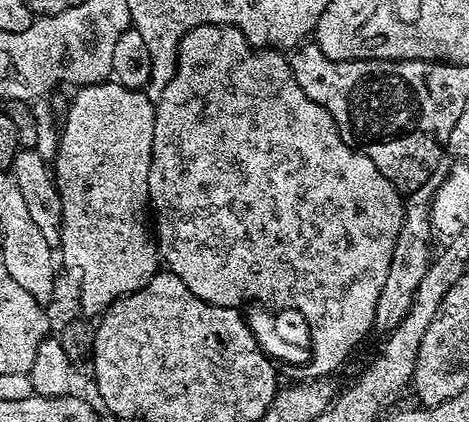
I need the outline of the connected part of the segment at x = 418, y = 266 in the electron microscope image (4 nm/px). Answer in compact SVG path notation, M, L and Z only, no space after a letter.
M425 182L415 193L404 199L405 215L399 228L399 236L395 240L395 252L391 252L391 268L387 272L387 280L383 283L383 292L379 292L379 304L375 304L375 326L379 331L393 330L407 316L411 304L416 298L419 284L431 263L429 242L434 241L432 226L429 223L429 206L432 204L434 183Z

